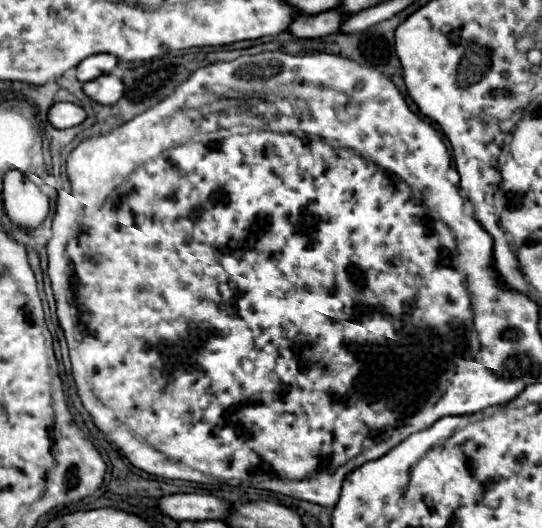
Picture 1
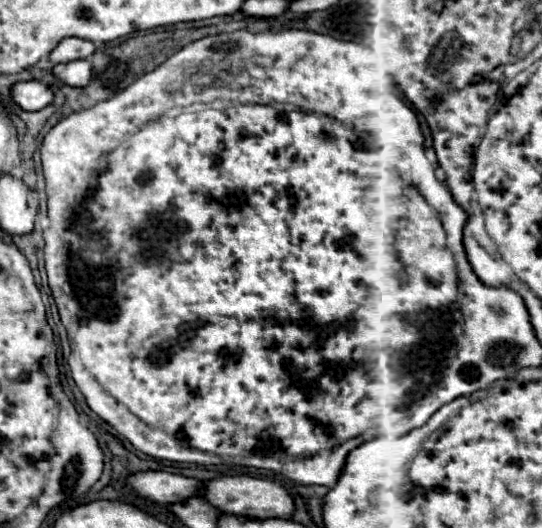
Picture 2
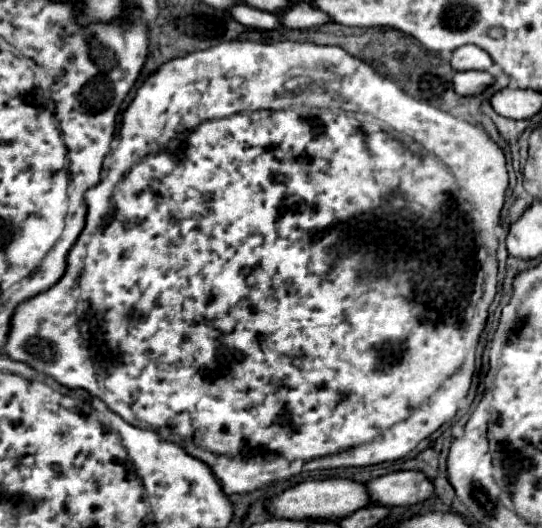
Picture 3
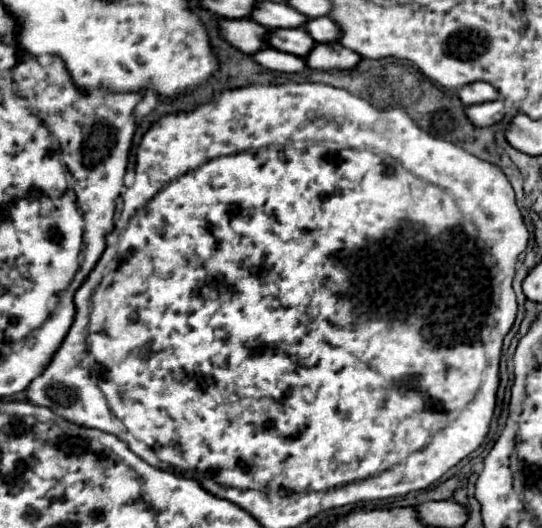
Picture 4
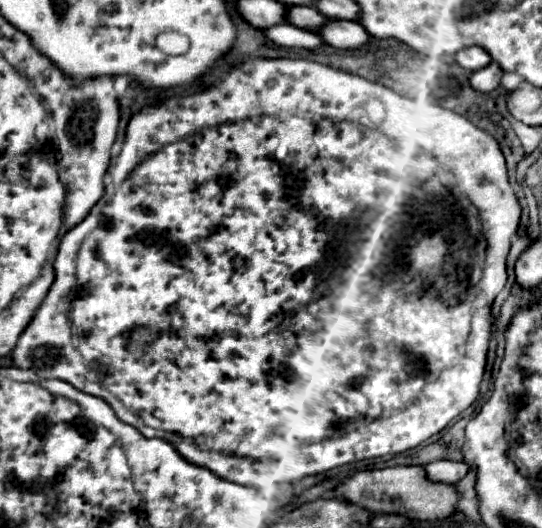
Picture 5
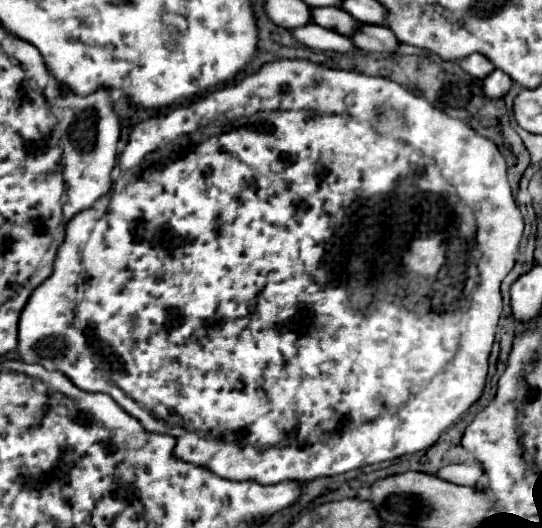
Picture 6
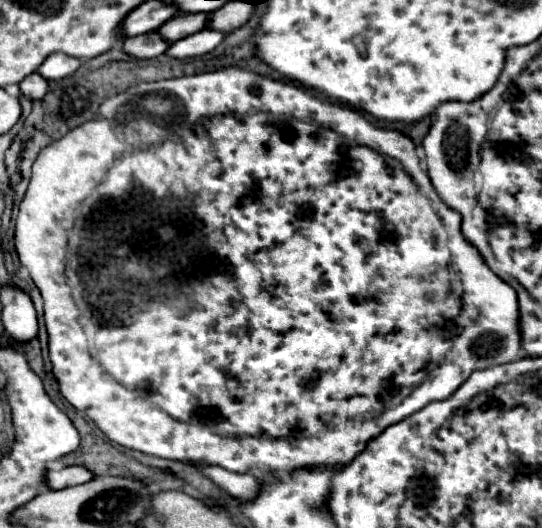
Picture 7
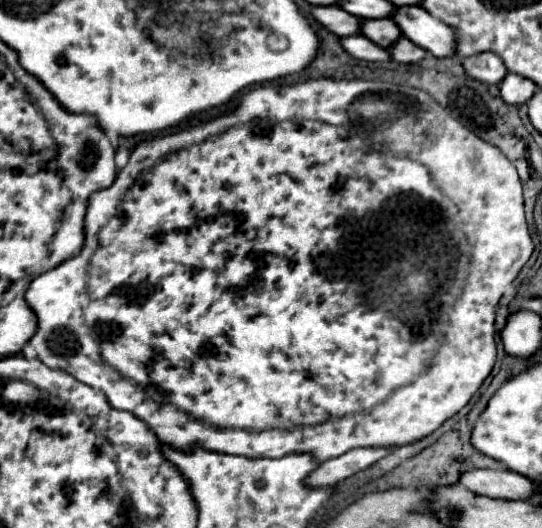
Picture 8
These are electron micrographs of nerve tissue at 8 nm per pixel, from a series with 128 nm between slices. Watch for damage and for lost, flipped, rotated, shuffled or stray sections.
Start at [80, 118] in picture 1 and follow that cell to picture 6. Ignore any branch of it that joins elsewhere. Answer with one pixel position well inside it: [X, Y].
[541, 110]

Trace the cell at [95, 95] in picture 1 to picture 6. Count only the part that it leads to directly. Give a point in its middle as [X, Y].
[497, 85]

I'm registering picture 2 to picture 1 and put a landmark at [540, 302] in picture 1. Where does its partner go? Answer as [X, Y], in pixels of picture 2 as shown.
[524, 279]

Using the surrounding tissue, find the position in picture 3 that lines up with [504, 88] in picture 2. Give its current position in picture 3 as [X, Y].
[37, 82]

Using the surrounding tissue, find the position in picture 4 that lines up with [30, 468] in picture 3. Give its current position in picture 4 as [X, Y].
[50, 512]

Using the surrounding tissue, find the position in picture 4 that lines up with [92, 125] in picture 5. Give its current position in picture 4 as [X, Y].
[103, 161]

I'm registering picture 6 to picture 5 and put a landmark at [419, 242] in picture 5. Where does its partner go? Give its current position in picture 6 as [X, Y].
[417, 248]

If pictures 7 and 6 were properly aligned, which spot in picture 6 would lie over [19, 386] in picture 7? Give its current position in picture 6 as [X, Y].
[522, 386]

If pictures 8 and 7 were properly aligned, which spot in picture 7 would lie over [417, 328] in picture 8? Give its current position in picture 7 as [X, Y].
[124, 328]

